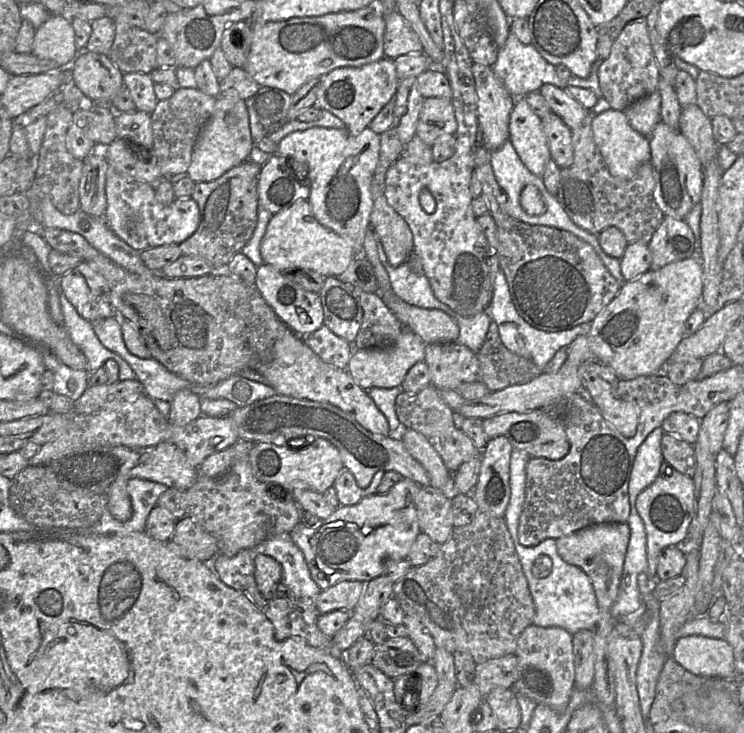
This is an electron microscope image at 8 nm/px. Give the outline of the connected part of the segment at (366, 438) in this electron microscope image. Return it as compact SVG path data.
M276 394L250 405L238 407L224 417L232 418L237 428L238 439L253 443L271 442L289 446L304 445L304 442L313 438L328 440L339 451L344 469L353 474L361 488L368 487L378 471L397 472L420 487L430 485L427 471L406 450L400 438L374 434L361 426L352 415L329 403Z

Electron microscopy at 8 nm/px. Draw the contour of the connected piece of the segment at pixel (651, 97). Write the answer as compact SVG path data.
M658 90L629 105L624 113L631 127L649 138L661 120L661 95Z

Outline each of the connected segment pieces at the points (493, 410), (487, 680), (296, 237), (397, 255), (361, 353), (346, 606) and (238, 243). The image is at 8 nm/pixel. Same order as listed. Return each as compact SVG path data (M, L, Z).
M587 334L577 337L571 346L568 347L568 357L561 369L555 374L542 372L537 378L526 384L506 387L502 390L490 392L486 396L466 401L455 412L459 412L465 418L487 419L504 412L527 413L544 408L557 398L581 392L584 394L582 383L578 375L580 365L588 360L598 360L594 355Z
M510 654L477 664L474 683L485 699L485 696L496 687L512 688L517 676L517 658Z
M299 199L272 216L260 243L260 254L264 264L280 272L302 268L324 277L338 277L355 258L352 245L315 218L308 199Z
M374 179L372 196L371 228L382 244L389 264L397 267L413 252L413 234L403 217L388 204L382 188Z
M403 327L398 339L391 346L353 350L346 370L364 390L400 387L409 369L417 362L425 360L426 345L418 334Z
M346 580L321 590L316 607L320 614L335 610L352 612L364 590L365 583L357 580Z
M248 159L234 166L222 176L211 182L195 183L191 199L198 204L200 224L196 232L187 240L179 244L182 256L196 256L203 258L213 268L227 265L232 257L241 251L249 242L256 228L258 220L258 180L262 165Z

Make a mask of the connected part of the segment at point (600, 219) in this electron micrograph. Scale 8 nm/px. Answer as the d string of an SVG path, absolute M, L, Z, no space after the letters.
M588 110L581 124L577 128L571 129L574 160L570 167L561 169L556 197L571 220L581 229L599 235L609 227L616 227L622 231L628 244L648 244L665 217L653 195L655 187L653 166L650 161L644 163L630 180L612 176L593 138L591 123L595 115L593 110Z

